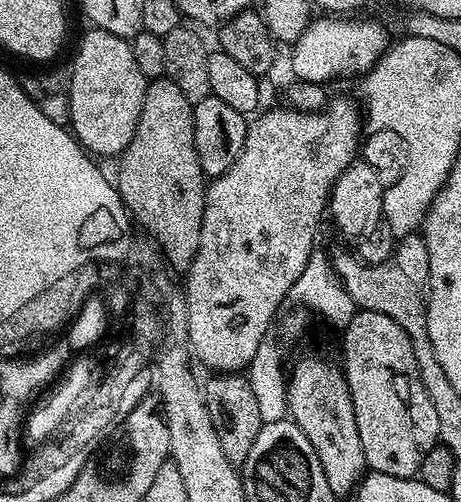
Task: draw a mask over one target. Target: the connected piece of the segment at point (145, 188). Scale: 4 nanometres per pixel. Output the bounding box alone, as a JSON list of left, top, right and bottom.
[116,76,208,271]

